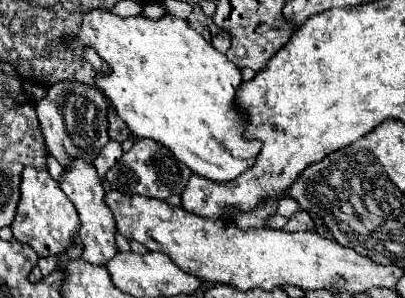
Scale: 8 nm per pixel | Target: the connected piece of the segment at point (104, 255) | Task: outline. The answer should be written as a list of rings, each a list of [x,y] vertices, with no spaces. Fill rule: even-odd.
[[[73,163],[73,167],[69,167],[69,171],[65,171],[65,167],[63,167],[63,175],[61,175],[59,185],[79,213],[79,221],[81,221],[79,237],[85,245],[81,259],[87,261],[87,263],[93,263],[93,265],[107,263],[117,253],[117,247],[115,247],[115,219],[113,219],[113,213],[109,211],[109,207],[103,203],[105,191],[103,191],[103,185],[97,177],[95,167],[89,167],[89,163]]]

